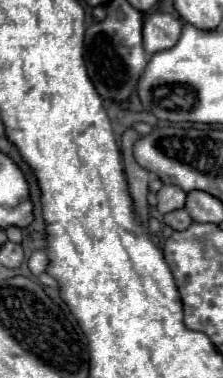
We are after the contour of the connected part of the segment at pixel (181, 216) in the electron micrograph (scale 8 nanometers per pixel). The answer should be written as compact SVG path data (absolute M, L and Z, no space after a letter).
M177 209L175 213L167 213L165 217L165 223L171 225L175 231L185 231L193 221L191 221L191 215L185 211L185 209Z

